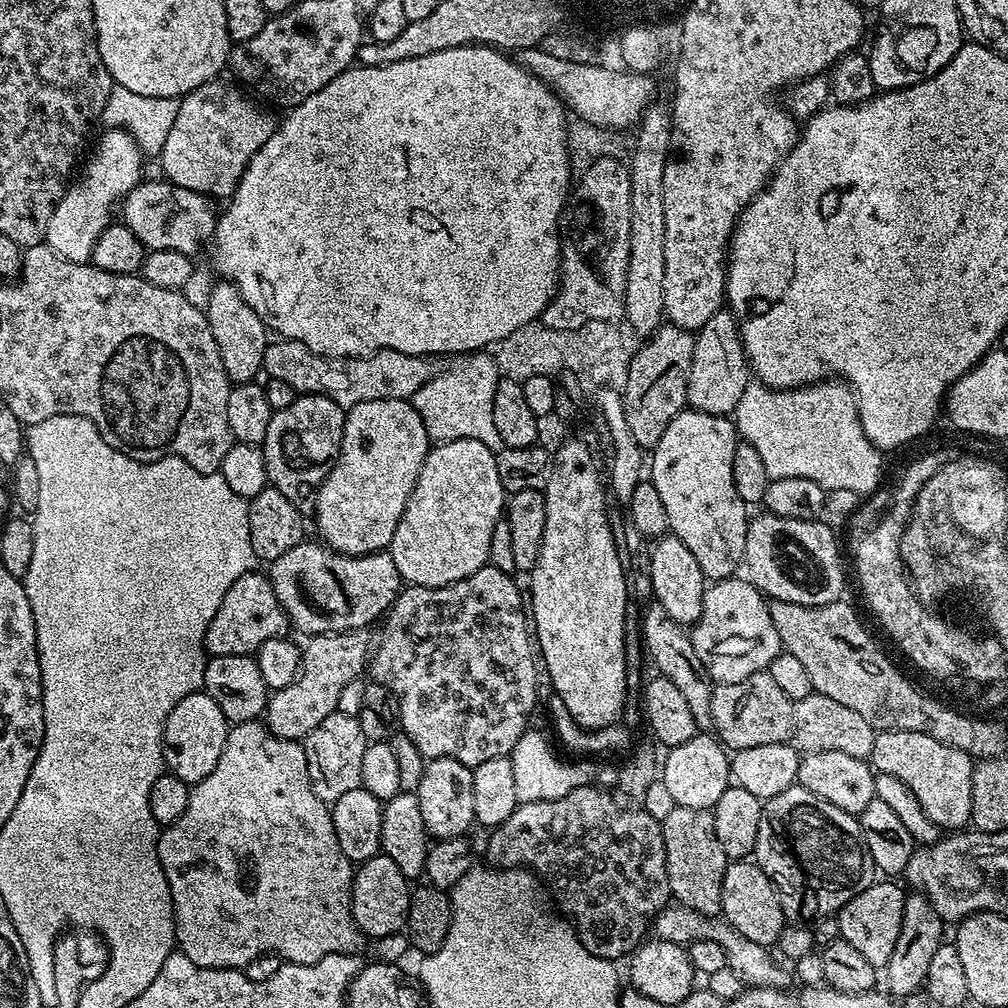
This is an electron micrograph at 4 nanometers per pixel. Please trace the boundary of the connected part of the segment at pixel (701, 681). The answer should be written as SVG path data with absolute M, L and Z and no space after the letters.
M652 602L643 609L640 618L640 635L647 659L649 661L652 659L656 663L655 671L661 676L670 678L670 682L674 682L674 686L678 686L678 691L686 697L686 703L690 705L690 714L694 714L697 729L711 729L710 698L714 681L708 677L706 666L702 666L698 654L694 654L689 629L683 624L674 622L674 618L666 614L666 609L661 604Z

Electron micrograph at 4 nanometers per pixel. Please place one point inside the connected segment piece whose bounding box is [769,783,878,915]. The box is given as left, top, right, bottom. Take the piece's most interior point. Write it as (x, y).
(837, 870)

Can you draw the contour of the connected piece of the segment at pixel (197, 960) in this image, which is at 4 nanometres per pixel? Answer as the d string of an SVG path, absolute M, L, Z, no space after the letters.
M251 720L231 725L228 729L228 741L222 750L222 758L218 758L218 766L202 782L191 785L190 802L186 802L186 814L178 818L178 822L167 825L156 842L158 858L162 870L166 874L166 882L172 895L172 912L176 916L176 944L190 962L200 968L238 968L243 969L254 958L275 954L281 961L289 964L309 964L318 962L318 958L326 958L326 954L359 953L360 947L366 943L366 937L352 917L352 877L354 864L342 854L342 846L338 846L338 834L334 834L332 810L329 805L314 794L310 786L310 774L306 766L306 754L303 743L295 740L278 738L267 723Z

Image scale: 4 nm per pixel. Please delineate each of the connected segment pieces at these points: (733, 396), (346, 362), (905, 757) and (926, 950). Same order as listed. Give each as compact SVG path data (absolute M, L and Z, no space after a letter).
M721 310L695 333L695 338L694 358L690 358L686 386L687 407L706 414L731 417L750 383L748 357L744 355L744 345L740 342L740 326L731 311Z
M276 338L266 346L262 372L268 380L287 382L289 386L294 386L297 394L328 396L347 410L358 406L358 402L378 402L378 398L411 401L412 396L418 390L422 390L426 381L432 379L434 375L432 364L433 361L427 356L411 356L398 350L382 350L369 356L319 356L302 342Z
M877 731L870 763L877 773L894 774L914 790L922 810L941 830L960 830L972 818L973 757L917 732Z
M912 890L905 895L902 930L898 930L898 943L894 946L894 954L890 954L890 962L882 969L882 984L885 984L883 987L893 997L896 995L896 998L903 998L923 989L926 969L930 967L930 961L934 959L938 946L945 943L944 928L946 922L921 892Z

